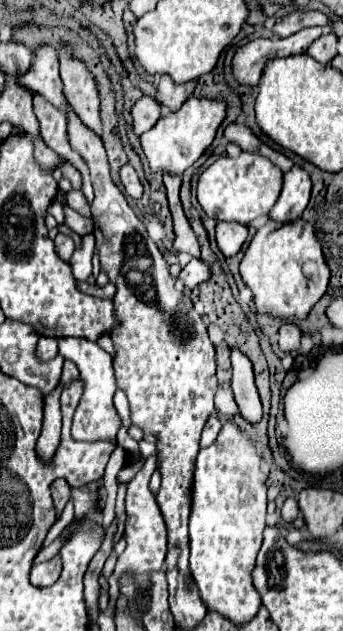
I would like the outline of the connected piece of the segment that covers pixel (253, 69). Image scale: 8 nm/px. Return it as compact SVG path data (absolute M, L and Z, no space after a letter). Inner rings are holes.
M303 28L287 38L259 38L241 46L233 56L233 76L243 86L257 86L263 66L271 58L305 54L307 48L323 36L323 28Z

